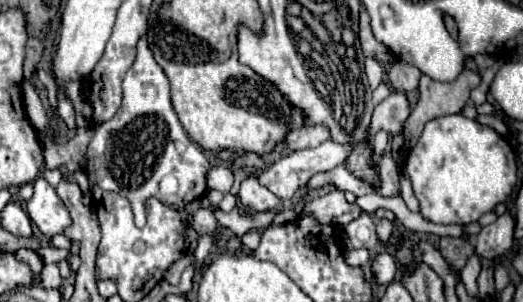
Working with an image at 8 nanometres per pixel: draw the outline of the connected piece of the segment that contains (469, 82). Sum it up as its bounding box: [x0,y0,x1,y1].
[404,70,480,148]

